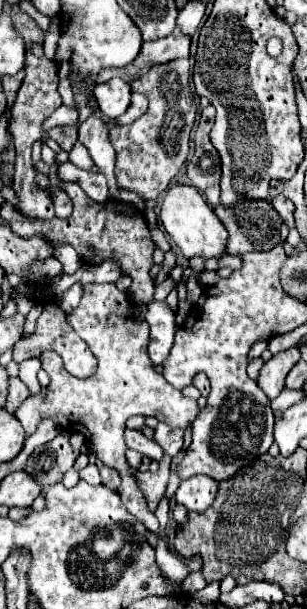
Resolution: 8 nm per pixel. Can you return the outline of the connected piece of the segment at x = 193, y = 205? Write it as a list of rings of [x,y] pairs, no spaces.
[[[190,185],[170,187],[162,199],[160,221],[162,221],[168,237],[182,249],[184,257],[188,257],[188,259],[196,257],[196,255],[202,255],[206,259],[220,257],[226,249],[228,231],[196,187],[190,187]]]

